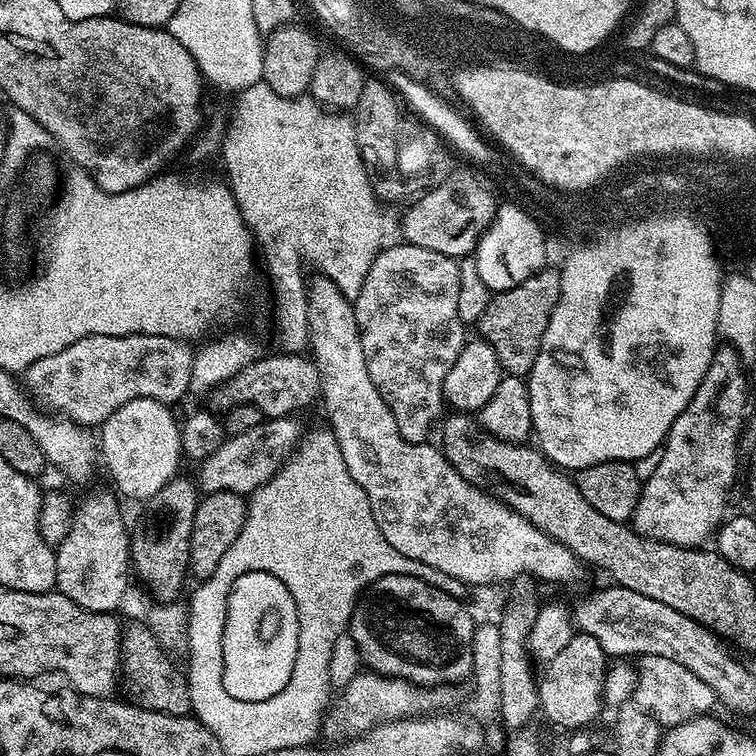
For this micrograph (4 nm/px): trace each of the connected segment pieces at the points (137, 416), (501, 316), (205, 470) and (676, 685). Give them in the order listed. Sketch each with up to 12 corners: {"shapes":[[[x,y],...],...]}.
{"shapes":[[[156,399],[100,426],[123,498],[146,502],[182,463],[180,424]],[[541,268],[493,295],[478,336],[524,378],[559,297]],[[265,419],[199,461],[201,493],[251,497],[302,439]],[[670,658],[635,661],[634,702],[665,729],[707,716],[714,690]]]}

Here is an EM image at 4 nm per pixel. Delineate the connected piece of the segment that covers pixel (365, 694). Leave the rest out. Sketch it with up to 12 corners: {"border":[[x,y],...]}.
{"border":[[371,670],[327,709],[343,742],[376,724],[447,709],[453,689]]}

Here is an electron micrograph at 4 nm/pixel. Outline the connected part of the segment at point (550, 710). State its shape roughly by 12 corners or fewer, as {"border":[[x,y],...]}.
{"border":[[577,631],[539,673],[539,711],[584,730],[606,704],[610,660]]}

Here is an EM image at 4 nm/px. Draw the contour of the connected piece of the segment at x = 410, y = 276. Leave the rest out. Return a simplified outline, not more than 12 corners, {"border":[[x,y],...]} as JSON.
{"border":[[381,248],[352,309],[370,382],[423,444],[466,343],[460,260]]}

